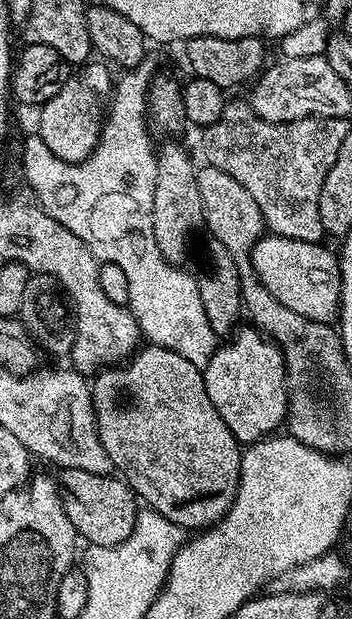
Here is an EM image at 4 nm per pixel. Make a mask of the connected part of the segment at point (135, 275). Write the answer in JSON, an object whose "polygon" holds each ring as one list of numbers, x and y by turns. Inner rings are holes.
{"polygon":[[157,48,145,51,145,59,138,66,130,66,116,83,111,94,111,105,101,128,97,146,82,162,65,162,55,156,47,148,47,144,38,136,32,136,25,142,21,150,21,166,25,169,28,189,39,205,45,209,63,228,71,228,87,248,97,257,98,263,110,262,119,264,127,276,129,285,129,304,133,315,137,318,137,326,141,329,146,343,162,346,171,352,179,352,183,360,191,360,198,368,204,368,219,345,219,335,211,328,207,320,207,312,203,312,203,300,199,300,197,279,191,273,181,270,180,265,168,262,161,257,159,244,155,244,153,231,153,201,155,200,155,168,157,155,155,142,149,139,151,126,146,121,149,113,149,85,158,77,157,65,161,62,161,54]]}

